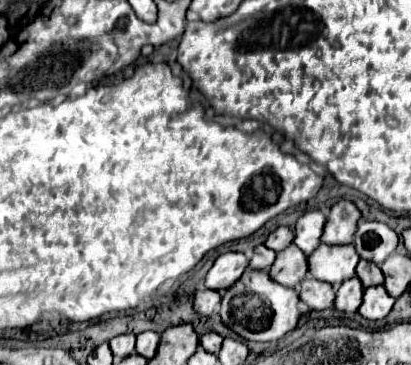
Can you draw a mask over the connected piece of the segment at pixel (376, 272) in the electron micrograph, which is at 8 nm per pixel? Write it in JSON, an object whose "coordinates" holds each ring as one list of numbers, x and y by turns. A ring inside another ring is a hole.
{"coordinates":[[358,262,356,266,356,276,360,278,362,286,368,288,368,286,376,286,376,284,384,284,384,274,378,266,374,266,372,262]]}

